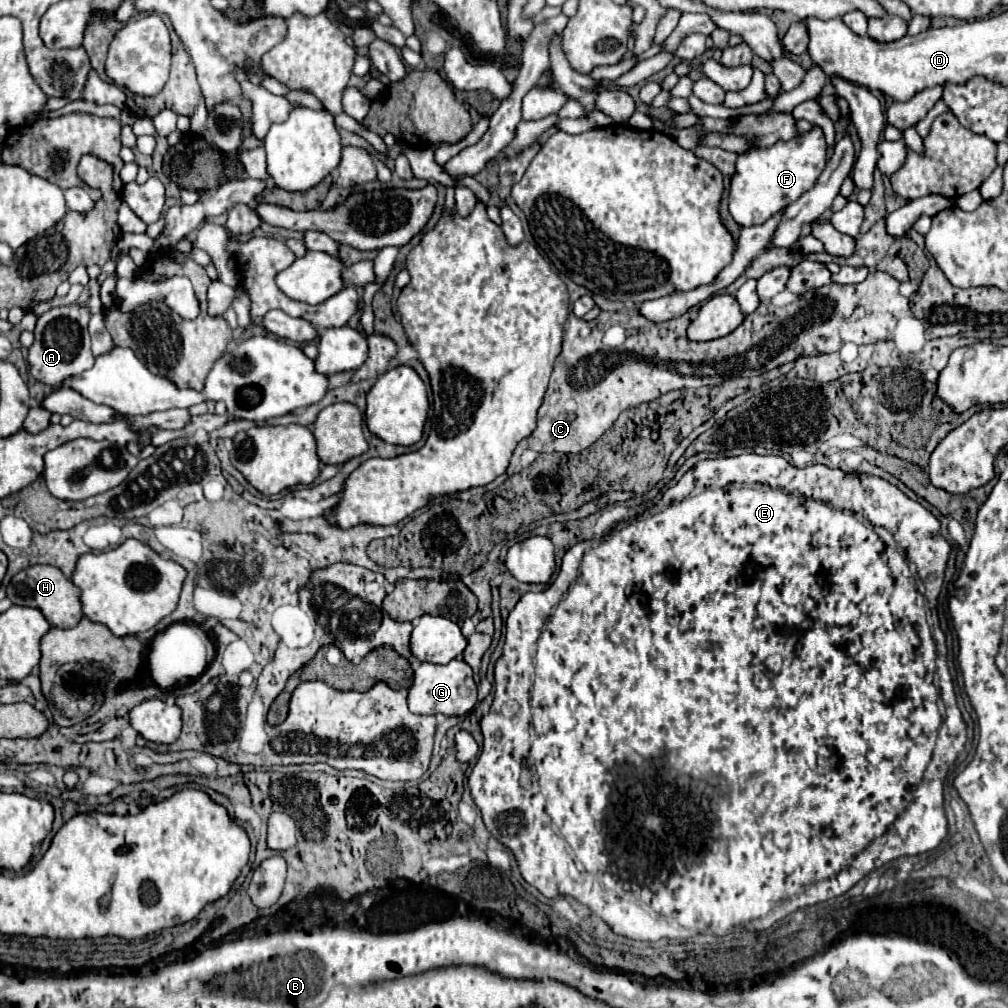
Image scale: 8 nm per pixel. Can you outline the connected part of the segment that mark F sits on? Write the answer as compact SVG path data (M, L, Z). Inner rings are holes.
M813 125L811 131L801 133L789 141L775 143L771 147L755 147L737 155L735 173L729 183L729 211L741 227L761 225L789 203L795 203L805 191L809 191L827 163L827 147L821 127Z

